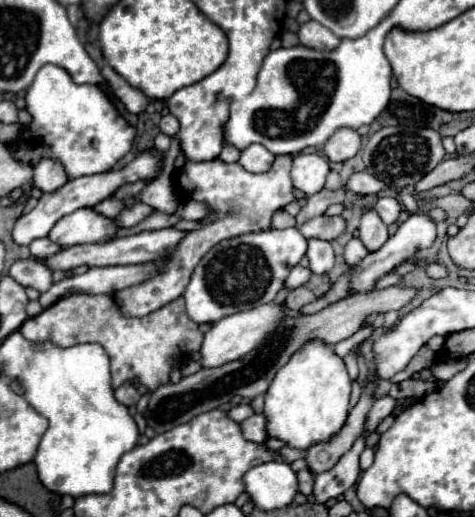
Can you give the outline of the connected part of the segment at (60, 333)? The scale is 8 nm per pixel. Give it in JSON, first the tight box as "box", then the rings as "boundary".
{"box":[19,293,203,391],"boundary":[[[75,293],[75,295],[67,295],[67,297],[59,299],[57,303],[47,307],[43,313],[27,319],[19,331],[31,341],[53,341],[53,343],[59,343],[61,347],[71,347],[77,343],[103,345],[109,359],[111,359],[111,375],[113,375],[113,387],[115,389],[119,385],[123,385],[125,381],[135,381],[135,379],[139,379],[139,383],[143,383],[143,385],[147,385],[149,391],[155,391],[157,387],[171,383],[169,373],[173,369],[173,363],[183,361],[191,353],[197,353],[201,349],[201,343],[203,343],[203,331],[185,313],[183,297],[177,297],[175,301],[167,303],[165,307],[161,307],[161,309],[157,309],[145,317],[125,317],[121,313],[121,309],[117,307],[113,295],[85,295],[85,293],[77,295]]]}

